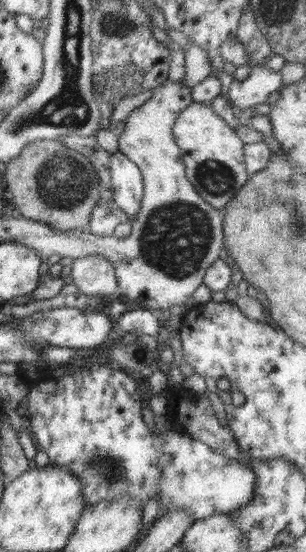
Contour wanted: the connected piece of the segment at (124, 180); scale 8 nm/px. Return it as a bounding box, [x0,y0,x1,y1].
[110,150,143,222]

